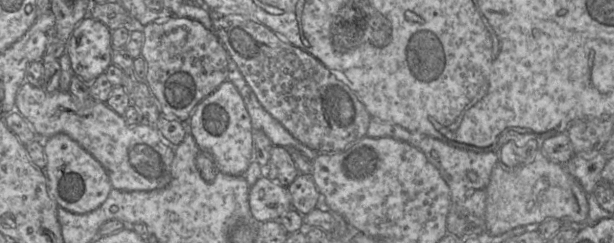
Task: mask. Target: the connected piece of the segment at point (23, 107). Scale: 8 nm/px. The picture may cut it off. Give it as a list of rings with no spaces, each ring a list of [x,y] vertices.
[[[25,81],[16,95],[16,110],[28,121],[32,129],[42,140],[57,134],[66,133],[87,150],[106,170],[112,187],[122,191],[151,191],[166,187],[171,181],[171,166],[175,148],[168,144],[161,133],[147,123],[129,125],[125,118],[105,102],[92,97],[78,99],[69,91],[58,89],[47,92]]]

